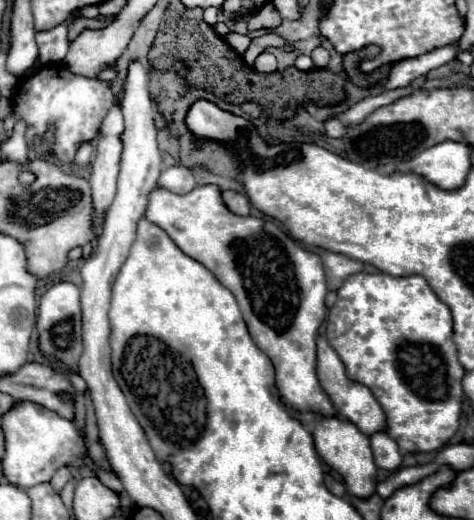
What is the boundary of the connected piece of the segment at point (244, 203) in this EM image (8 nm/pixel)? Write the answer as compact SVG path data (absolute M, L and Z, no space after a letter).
M229 190L229 192L221 192L221 198L223 198L225 206L233 214L239 214L239 216L247 216L249 214L249 200L247 200L245 194L235 192L235 190Z

